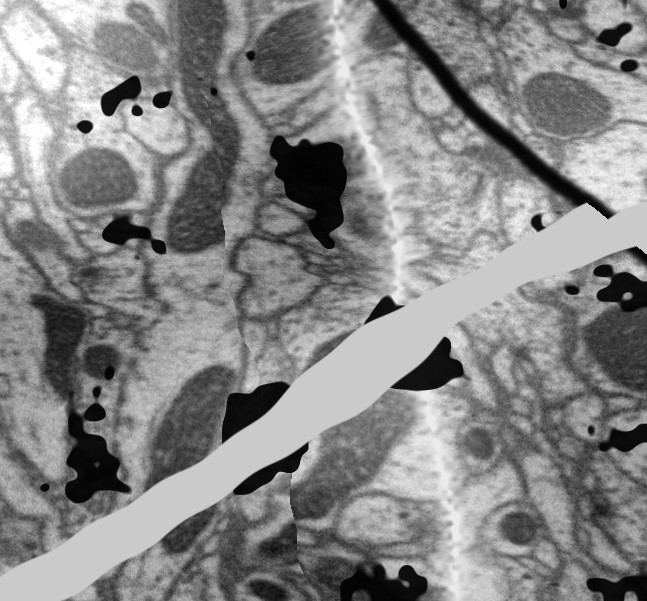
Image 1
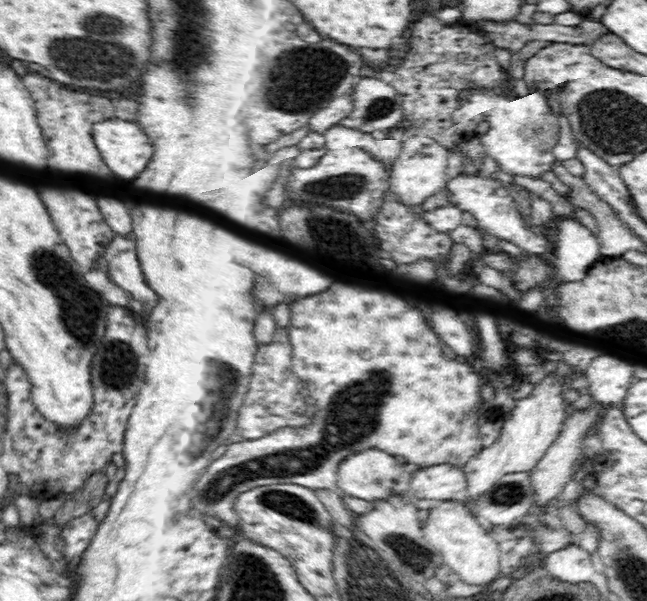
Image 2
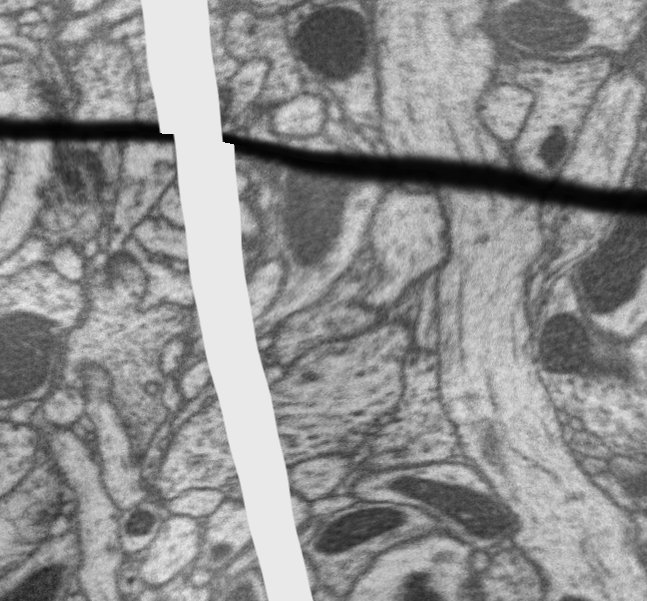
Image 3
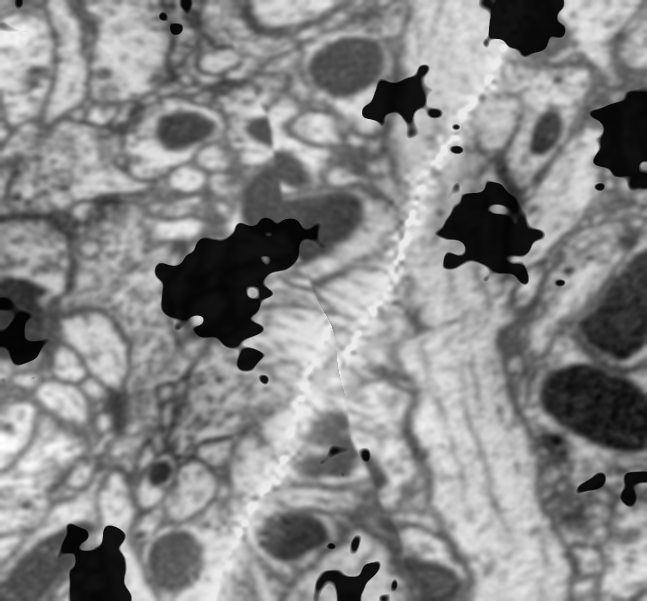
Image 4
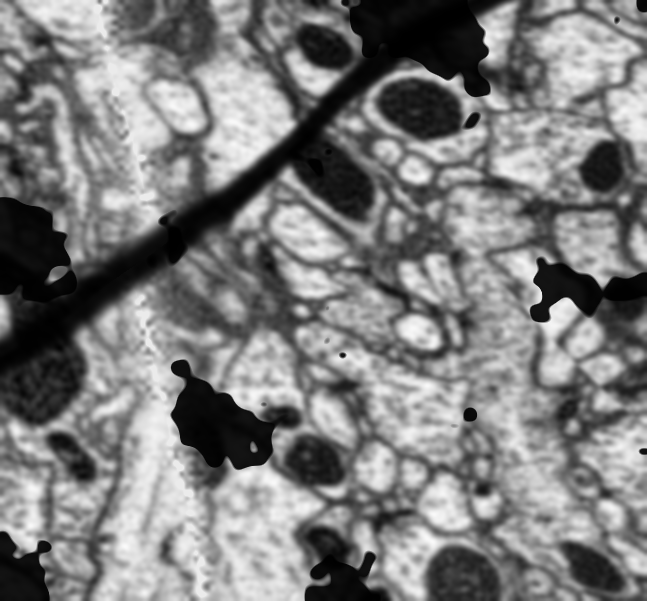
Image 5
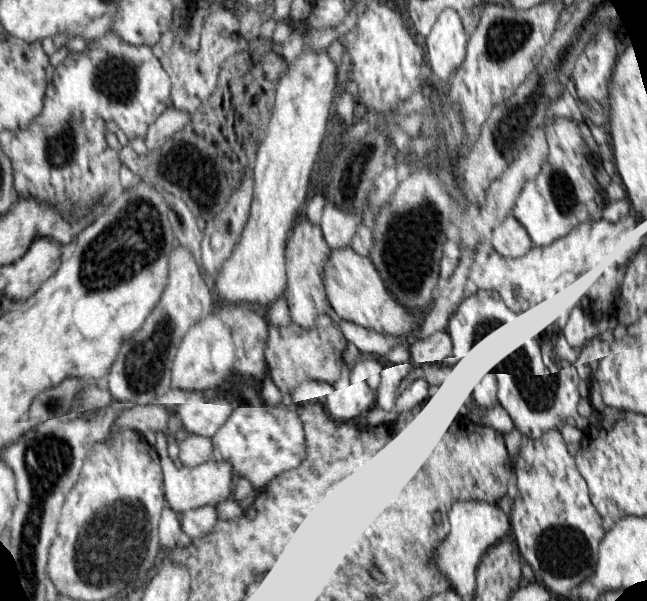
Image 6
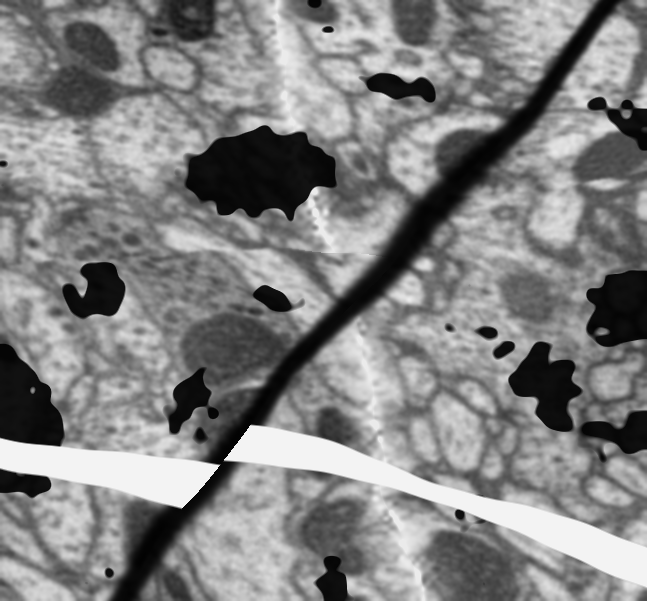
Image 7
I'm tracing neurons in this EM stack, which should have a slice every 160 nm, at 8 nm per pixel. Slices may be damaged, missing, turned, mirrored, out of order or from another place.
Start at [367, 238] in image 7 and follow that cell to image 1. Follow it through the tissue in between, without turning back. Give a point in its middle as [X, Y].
[279, 284]

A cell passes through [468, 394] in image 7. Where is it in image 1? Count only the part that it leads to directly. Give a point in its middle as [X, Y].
[380, 422]

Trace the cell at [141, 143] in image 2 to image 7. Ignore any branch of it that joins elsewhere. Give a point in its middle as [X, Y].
[169, 65]

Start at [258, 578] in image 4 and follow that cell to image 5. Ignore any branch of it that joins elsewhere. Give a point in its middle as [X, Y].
[363, 530]

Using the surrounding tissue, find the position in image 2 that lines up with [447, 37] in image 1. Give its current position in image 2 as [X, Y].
[451, 83]

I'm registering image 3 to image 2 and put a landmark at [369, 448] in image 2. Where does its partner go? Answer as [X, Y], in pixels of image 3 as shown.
[313, 468]

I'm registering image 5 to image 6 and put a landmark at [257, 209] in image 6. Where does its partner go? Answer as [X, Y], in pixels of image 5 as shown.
[222, 268]

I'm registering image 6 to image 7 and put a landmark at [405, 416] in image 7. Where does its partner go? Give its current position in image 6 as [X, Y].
[211, 431]

